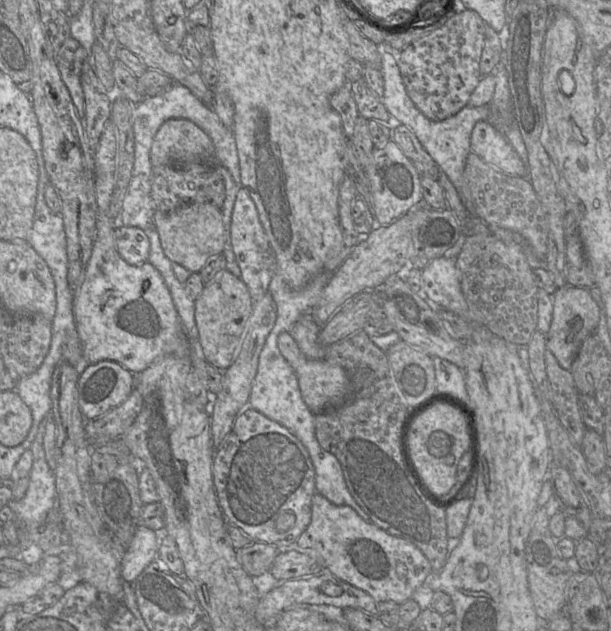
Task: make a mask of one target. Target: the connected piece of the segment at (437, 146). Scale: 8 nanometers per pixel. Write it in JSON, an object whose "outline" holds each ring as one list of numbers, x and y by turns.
{"outline":[[387,40,377,45,381,55,381,72,384,80,383,104,395,123,407,126,415,134,423,148,437,163,439,168,447,175,467,210,474,213,474,204,471,192,465,182,463,173,466,159,471,152,470,141,474,126,479,121,486,121,489,105,462,108,457,114,443,120,432,121,428,119,412,102,407,94,400,69,397,63,397,53,393,51]]}

